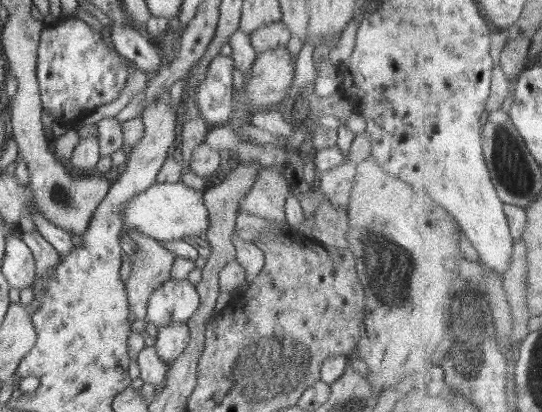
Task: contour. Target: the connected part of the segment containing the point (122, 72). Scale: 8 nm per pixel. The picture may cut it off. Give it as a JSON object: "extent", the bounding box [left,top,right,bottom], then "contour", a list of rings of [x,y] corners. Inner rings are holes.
{"extent":[36,16,133,123],"contour":[[[69,16],[66,17],[64,24],[60,22],[60,26],[56,28],[44,26],[38,42],[36,62],[36,80],[42,108],[50,112],[54,120],[59,123],[66,123],[77,116],[92,113],[98,106],[118,98],[120,92],[126,88],[132,65],[133,62],[130,59],[120,55],[114,47],[108,46],[101,32],[90,28],[89,24],[81,19]]]}

